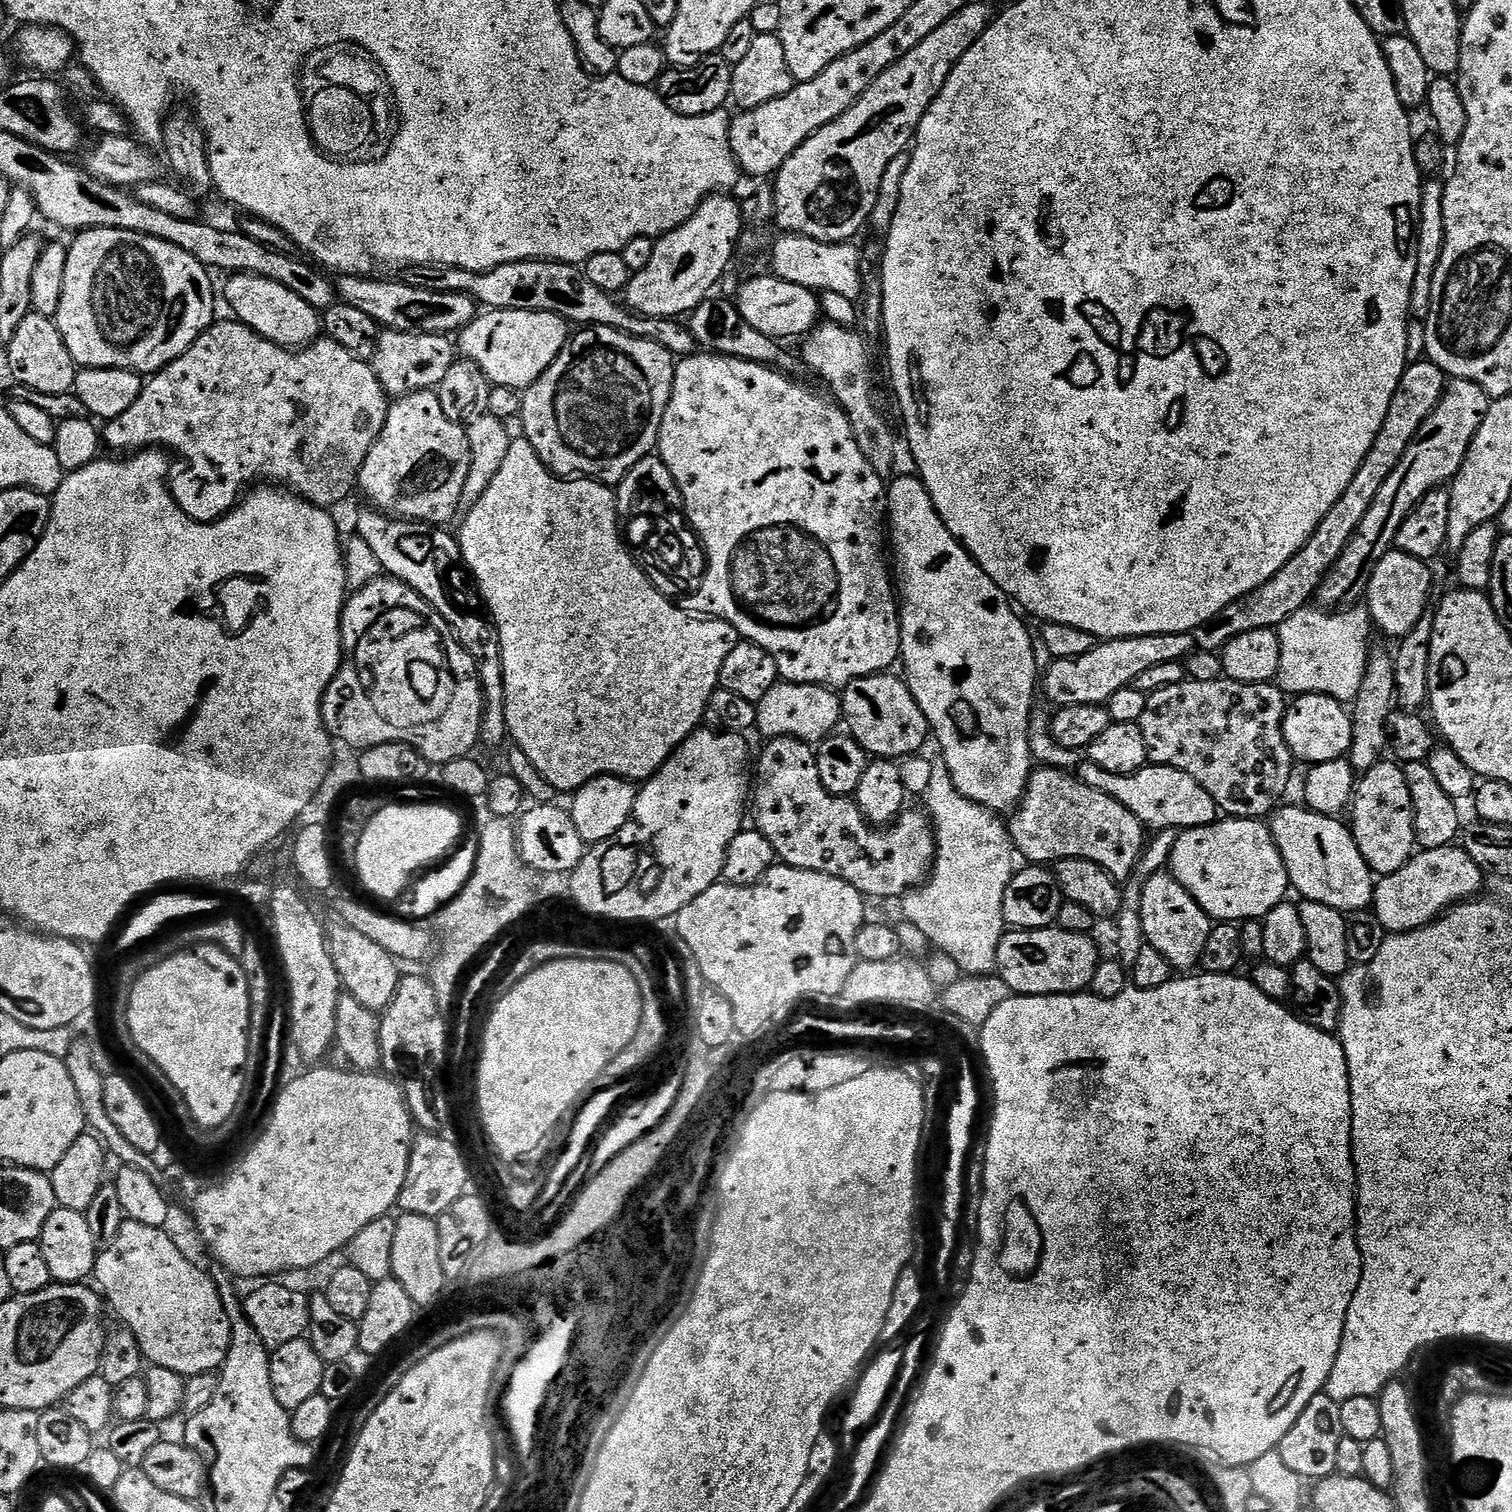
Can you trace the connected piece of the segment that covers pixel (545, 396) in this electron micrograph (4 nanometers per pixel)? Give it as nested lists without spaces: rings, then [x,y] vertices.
[[[601,324],[584,326],[580,332],[571,337],[569,342],[558,354],[558,358],[543,372],[536,381],[526,389],[520,401],[520,417],[524,423],[524,439],[534,446],[538,458],[542,458],[544,465],[561,478],[602,478],[603,483],[609,486],[619,485],[625,474],[635,466],[640,459],[649,455],[657,447],[660,439],[662,418],[666,414],[666,406],[670,402],[672,383],[676,373],[676,364],[672,353],[667,352],[658,342],[653,340],[640,340],[636,336],[627,336],[617,328],[607,328]]]

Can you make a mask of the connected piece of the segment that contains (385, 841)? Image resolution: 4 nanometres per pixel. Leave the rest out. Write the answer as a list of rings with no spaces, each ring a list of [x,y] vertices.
[[[385,803],[380,812],[374,814],[370,826],[366,826],[366,834],[362,834],[362,842],[358,842],[354,863],[356,863],[356,872],[360,875],[360,884],[370,895],[377,896],[380,900],[396,900],[403,894],[404,887],[408,883],[408,887],[413,883],[417,874],[443,861],[457,847],[461,839],[459,836],[460,816],[452,808],[443,808],[440,804]]]

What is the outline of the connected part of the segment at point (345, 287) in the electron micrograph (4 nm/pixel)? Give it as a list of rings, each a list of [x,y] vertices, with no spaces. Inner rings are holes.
[[[337,275],[334,287],[337,297],[343,303],[363,310],[365,314],[370,314],[370,318],[374,318],[374,322],[378,322],[381,329],[393,328],[399,332],[409,332],[419,336],[426,334],[448,336],[459,333],[460,329],[467,326],[470,321],[475,320],[478,315],[476,301],[466,294],[422,290],[403,282],[391,284],[388,280],[376,279]]]

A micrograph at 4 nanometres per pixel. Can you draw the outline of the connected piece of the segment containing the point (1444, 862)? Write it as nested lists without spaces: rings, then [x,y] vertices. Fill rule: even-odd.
[[[1463,847],[1426,848],[1417,851],[1402,870],[1375,881],[1370,908],[1375,923],[1380,923],[1385,933],[1418,930],[1439,920],[1448,909],[1473,899],[1483,880],[1486,880],[1485,873]]]

